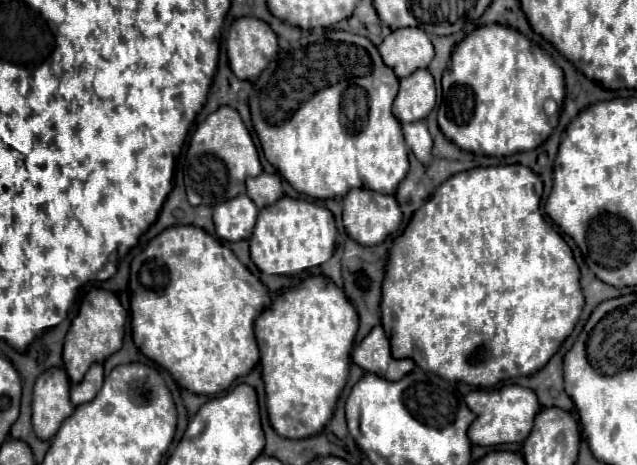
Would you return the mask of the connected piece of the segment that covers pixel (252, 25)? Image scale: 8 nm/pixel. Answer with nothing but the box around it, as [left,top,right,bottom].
[227,17,277,81]

